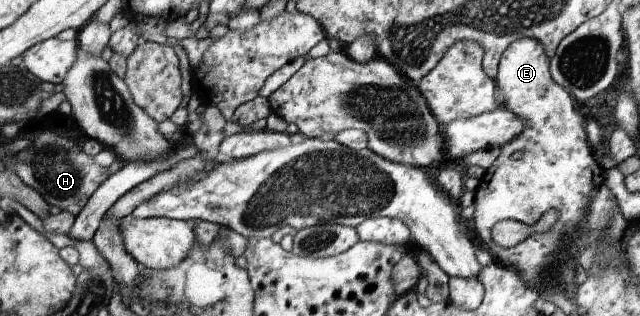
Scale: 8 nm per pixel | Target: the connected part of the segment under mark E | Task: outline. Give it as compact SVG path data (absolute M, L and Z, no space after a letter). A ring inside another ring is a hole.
M531 37L514 40L501 55L498 71L493 79L483 70L481 65L483 56L484 50L479 43L457 41L447 49L434 70L419 81L419 92L422 92L427 99L427 104L430 105L431 112L438 117L440 125L449 124L455 119L476 117L499 108L506 108L526 120L528 125L524 131L510 143L501 146L501 154L485 171L484 177L479 180L474 192L473 224L475 224L477 234L481 236L484 248L489 251L495 264L515 271L524 285L535 290L537 294L541 294L541 290L550 287L559 287L561 290L562 286L559 286L553 269L562 265L566 259L563 244L567 244L573 233L584 224L592 195L603 184L606 184L608 172L595 158L595 152L586 137L585 120L575 111L572 96L553 80L549 70L550 57L545 52L542 43ZM517 150L523 152L521 158L511 158L511 154ZM551 208L557 208L560 211L560 218L555 229L528 236L523 242L510 249L499 246L493 240L492 230L499 221L514 220L532 225Z

